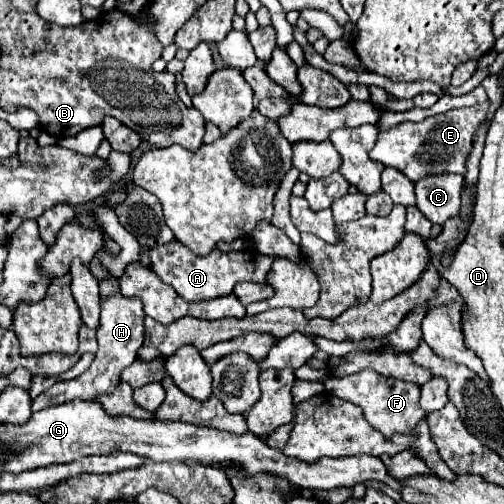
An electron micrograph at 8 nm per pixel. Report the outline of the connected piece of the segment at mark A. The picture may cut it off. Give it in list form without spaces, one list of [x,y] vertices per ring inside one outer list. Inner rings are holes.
[[[174,239],[170,245],[160,245],[150,251],[152,259],[152,271],[168,285],[176,289],[180,297],[186,301],[206,301],[216,299],[222,295],[230,295],[234,285],[240,281],[252,281],[252,283],[268,283],[266,275],[272,267],[270,257],[254,251],[254,249],[242,249],[242,251],[230,251],[220,253],[220,249],[212,249],[206,257],[194,257],[186,245],[182,245],[178,239]]]

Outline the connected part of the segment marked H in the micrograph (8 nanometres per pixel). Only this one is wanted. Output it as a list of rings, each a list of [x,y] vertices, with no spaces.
[[[116,293],[114,297],[108,297],[102,305],[102,315],[100,315],[100,325],[96,329],[98,337],[98,353],[92,361],[92,365],[78,377],[70,381],[58,381],[54,383],[48,391],[38,395],[32,403],[32,409],[46,409],[52,405],[60,405],[60,401],[72,401],[72,399],[90,399],[94,401],[100,395],[110,395],[118,383],[120,383],[120,373],[126,369],[126,365],[134,363],[138,349],[144,343],[144,311],[142,303],[138,299],[126,299],[122,293]]]

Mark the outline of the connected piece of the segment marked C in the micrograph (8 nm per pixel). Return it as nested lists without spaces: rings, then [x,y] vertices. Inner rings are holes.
[[[462,175],[426,177],[422,181],[416,181],[416,207],[424,213],[424,217],[442,225],[460,209],[462,183]]]

